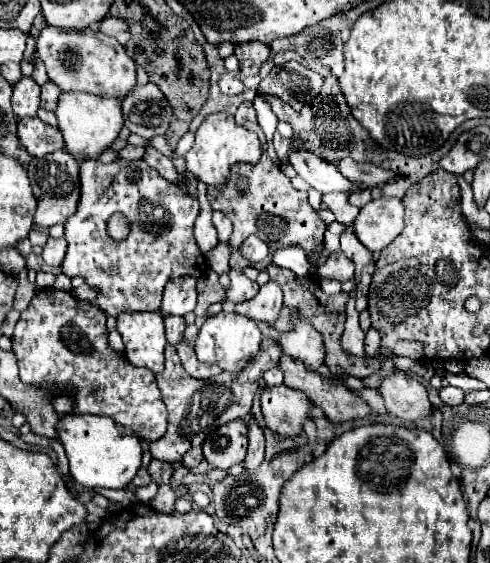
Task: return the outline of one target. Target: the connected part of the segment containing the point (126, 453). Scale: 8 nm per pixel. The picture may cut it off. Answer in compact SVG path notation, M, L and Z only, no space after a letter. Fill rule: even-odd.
M66 414L58 422L58 440L64 444L72 478L86 488L126 488L142 466L140 438L106 416Z

